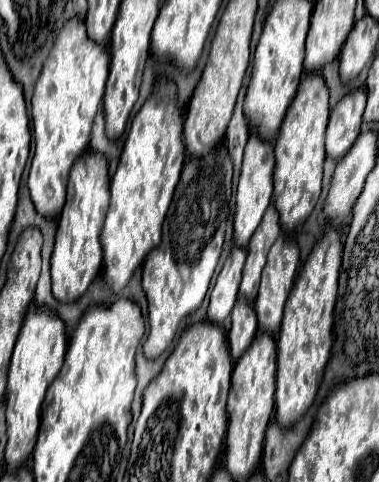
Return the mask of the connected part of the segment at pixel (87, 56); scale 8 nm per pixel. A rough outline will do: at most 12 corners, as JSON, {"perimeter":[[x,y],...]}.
{"perimeter":[[72,19],[32,95],[28,189],[58,217],[110,55]]}

